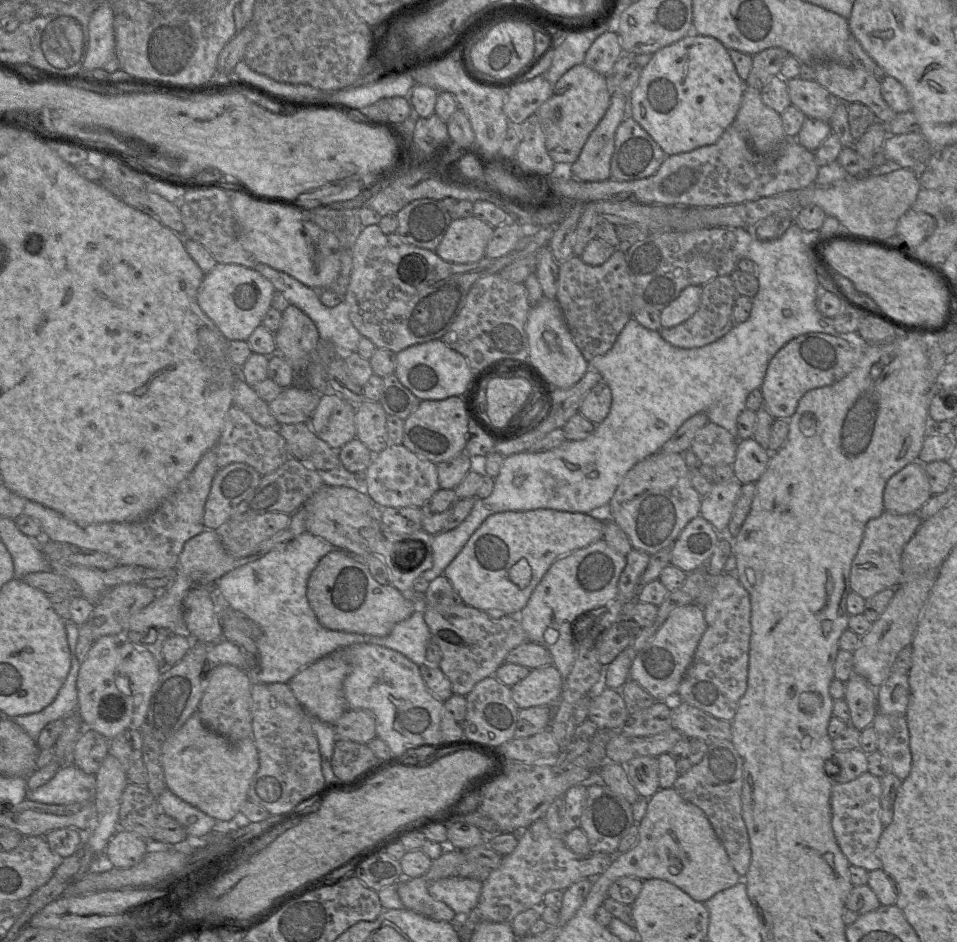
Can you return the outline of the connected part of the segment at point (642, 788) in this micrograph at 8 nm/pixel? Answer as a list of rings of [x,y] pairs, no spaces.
[[[641,756],[626,764],[627,775],[641,798],[651,798],[659,789],[657,757]]]

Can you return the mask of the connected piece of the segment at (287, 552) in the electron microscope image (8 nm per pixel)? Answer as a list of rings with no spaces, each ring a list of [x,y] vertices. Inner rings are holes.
[[[306,531],[257,560],[226,573],[211,586],[221,604],[244,614],[261,629],[261,636],[255,640],[260,665],[255,676],[250,676],[252,683],[288,684],[309,664],[357,644],[374,644],[392,649],[418,666],[426,663],[426,648],[432,635],[424,620],[423,595],[408,595],[414,599],[414,612],[396,624],[387,636],[333,631],[319,623],[307,600],[307,583],[319,561],[328,553],[340,550],[341,548]]]

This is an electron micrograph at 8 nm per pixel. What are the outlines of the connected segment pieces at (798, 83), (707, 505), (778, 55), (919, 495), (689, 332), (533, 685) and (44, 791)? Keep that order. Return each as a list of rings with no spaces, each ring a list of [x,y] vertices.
[[[796,77],[787,81],[791,104],[807,117],[830,123],[835,109],[841,101],[829,90],[815,81]]]
[[[736,479],[728,483],[713,483],[709,494],[701,500],[700,515],[719,533],[726,532],[741,486]]]
[[[780,47],[769,48],[754,55],[753,66],[745,85],[761,90],[770,78],[779,75],[789,55],[787,50]]]
[[[919,461],[911,462],[887,481],[884,510],[901,515],[918,513],[931,496],[924,465]]]
[[[730,276],[717,277],[701,287],[700,303],[694,315],[677,326],[659,331],[660,336],[675,347],[692,349],[708,345],[726,335],[734,326],[733,309],[740,295]]]
[[[553,665],[533,669],[511,687],[511,696],[519,710],[537,706],[553,707],[560,699],[563,678]]]
[[[68,763],[61,766],[49,782],[28,792],[26,799],[43,804],[64,805],[93,801],[95,793],[96,776]]]

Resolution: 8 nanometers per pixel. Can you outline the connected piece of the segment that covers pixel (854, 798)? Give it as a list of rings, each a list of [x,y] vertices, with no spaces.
[[[866,771],[854,780],[834,783],[831,788],[832,830],[836,841],[848,862],[867,872],[882,868],[877,857],[877,845],[883,825],[880,820],[880,778]]]

